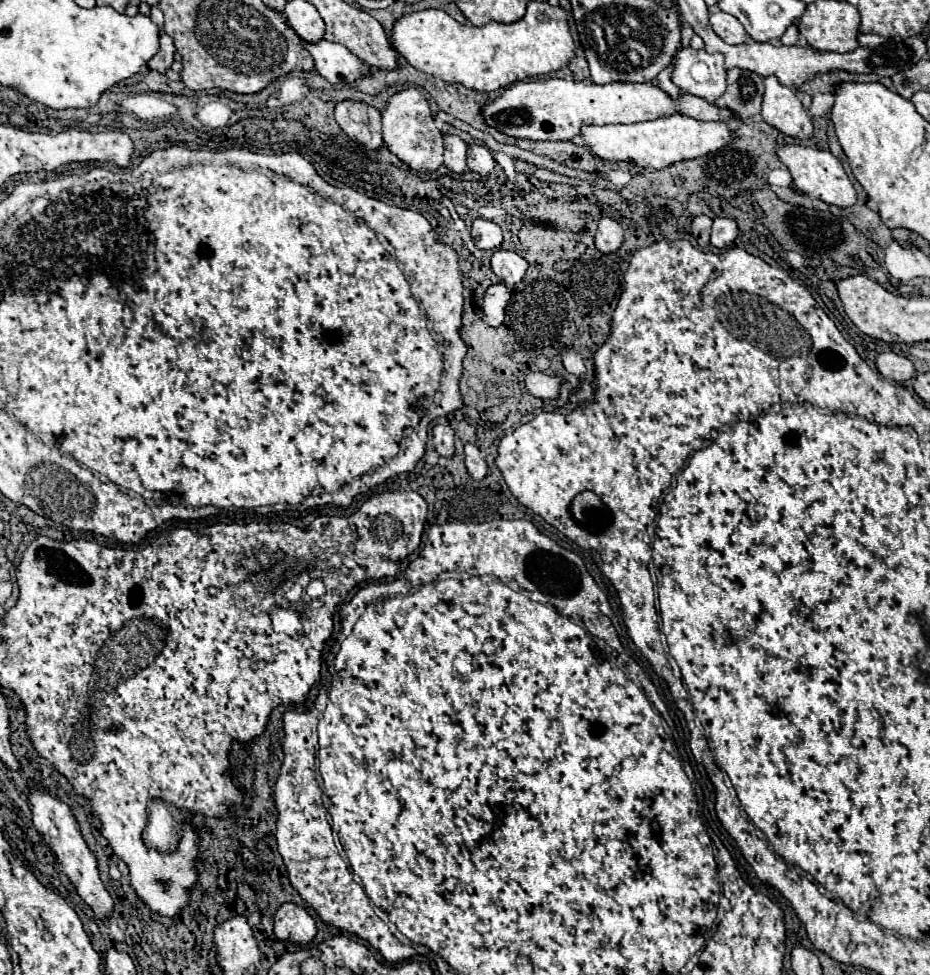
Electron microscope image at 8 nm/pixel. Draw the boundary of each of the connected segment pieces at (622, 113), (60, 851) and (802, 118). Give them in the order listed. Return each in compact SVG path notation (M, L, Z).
M549 78L541 82L521 80L513 86L507 86L505 92L485 102L481 116L485 124L513 138L527 140L571 140L579 134L583 124L603 126L603 124L633 124L641 120L655 120L669 116L673 112L683 112L697 120L721 120L731 122L733 116L727 108L717 108L697 96L683 94L677 100L671 100L661 88L653 84L631 84L631 82L613 82L613 84L583 84L575 80Z
M31 786L31 810L33 810L33 824L37 828L37 832L43 838L43 844L49 846L49 850L55 854L55 858L59 860L63 872L69 876L69 880L73 882L77 894L83 898L83 902L93 910L97 920L107 920L113 912L113 898L109 896L109 892L105 890L101 878L99 878L99 870L97 870L97 860L93 856L93 852L87 848L77 820L71 814L69 806L65 806L63 802L59 802L55 796L51 796L49 792L41 790L39 786Z
M765 78L765 94L763 94L763 120L783 132L785 136L807 140L813 136L813 122L803 108L801 100L787 86L781 86L777 78Z

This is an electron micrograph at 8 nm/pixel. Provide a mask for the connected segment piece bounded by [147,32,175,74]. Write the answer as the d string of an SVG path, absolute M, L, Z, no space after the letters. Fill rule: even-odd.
M163 32L161 34L161 48L159 48L159 52L147 62L147 66L151 68L151 70L157 70L157 72L165 72L167 68L171 68L171 64L173 64L173 54L175 54L175 44L173 44L173 40Z

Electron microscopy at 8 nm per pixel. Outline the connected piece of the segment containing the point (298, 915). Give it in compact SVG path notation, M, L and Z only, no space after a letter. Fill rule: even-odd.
M285 902L285 904L281 904L281 908L275 914L273 932L275 932L277 940L281 940L281 942L309 944L317 934L317 926L305 908Z

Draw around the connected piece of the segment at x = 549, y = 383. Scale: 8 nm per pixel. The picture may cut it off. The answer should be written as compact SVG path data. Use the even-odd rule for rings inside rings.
M543 372L525 376L525 388L535 398L555 400L559 396L559 386L561 386L561 380L557 376L547 378L547 374L543 374Z

